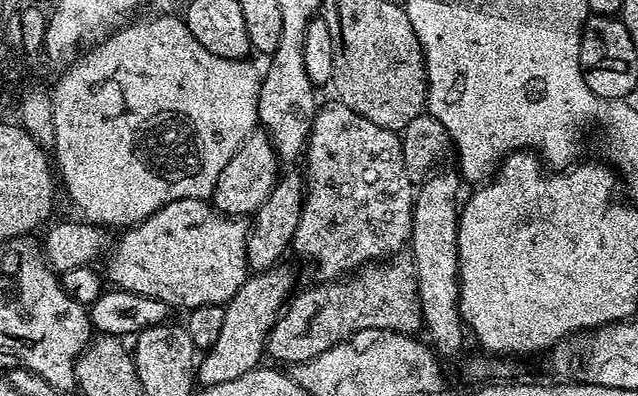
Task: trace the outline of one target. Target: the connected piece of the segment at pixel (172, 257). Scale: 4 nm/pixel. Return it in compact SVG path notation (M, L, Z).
M181 199L172 201L156 213L152 213L141 223L125 228L117 236L108 258L105 260L104 275L119 291L131 291L144 297L152 297L166 303L167 308L189 309L205 303L225 303L244 285L248 278L246 265L246 233L248 223L245 218L221 215L205 199Z

